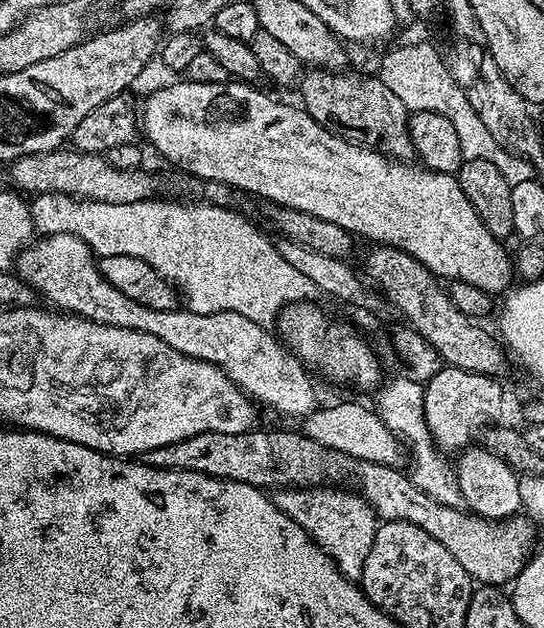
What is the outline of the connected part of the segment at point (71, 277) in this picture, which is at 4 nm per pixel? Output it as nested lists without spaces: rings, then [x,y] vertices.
[[[53,233],[28,244],[17,261],[17,272],[40,297],[48,296],[56,309],[84,316],[98,324],[153,334],[189,358],[217,365],[256,405],[264,404],[275,412],[298,418],[310,416],[317,407],[315,388],[307,377],[308,369],[274,335],[271,337],[264,325],[236,312],[197,314],[182,307],[153,310],[147,304],[140,304],[117,290],[100,274],[95,253],[73,234]]]

